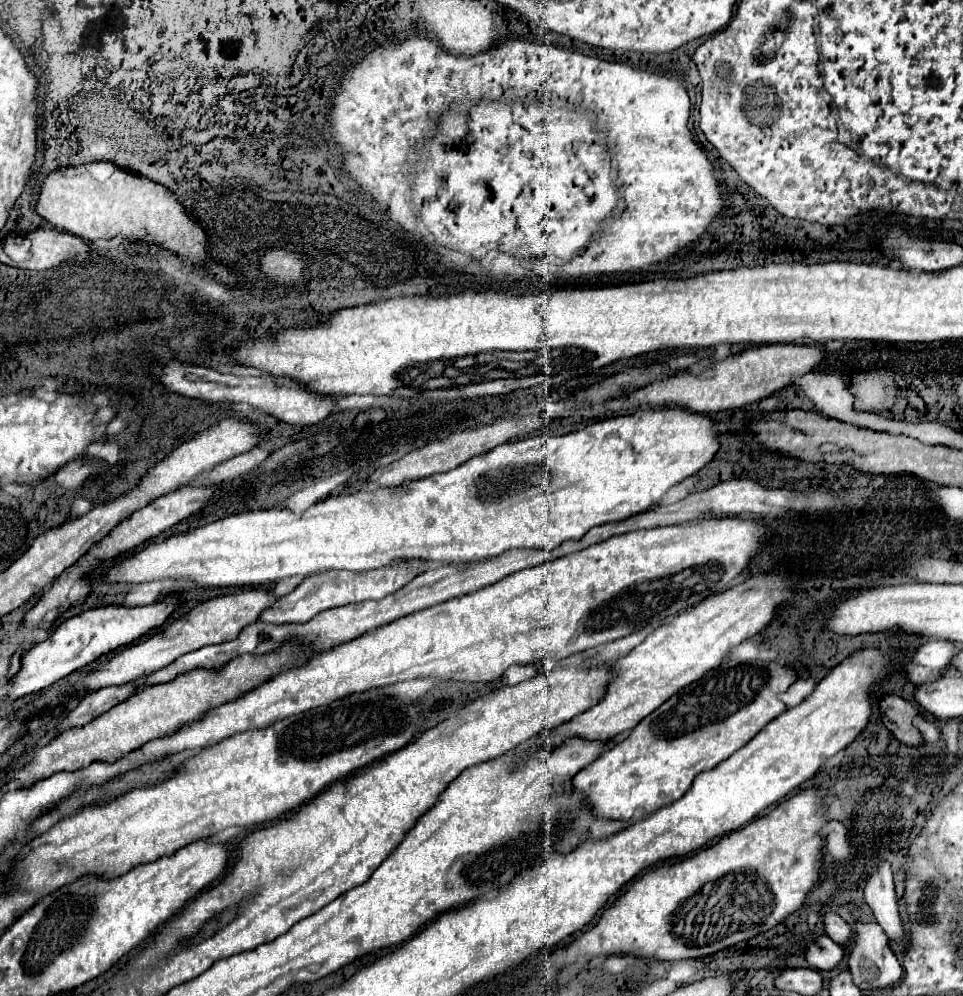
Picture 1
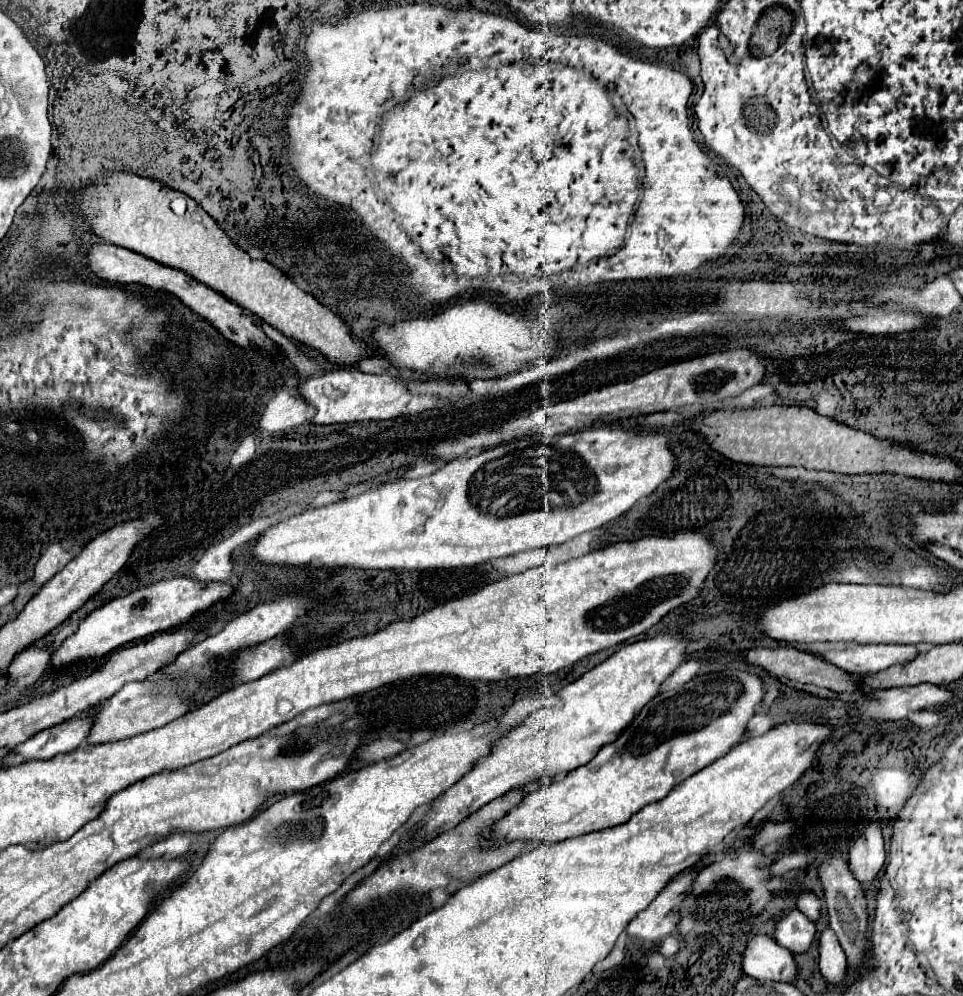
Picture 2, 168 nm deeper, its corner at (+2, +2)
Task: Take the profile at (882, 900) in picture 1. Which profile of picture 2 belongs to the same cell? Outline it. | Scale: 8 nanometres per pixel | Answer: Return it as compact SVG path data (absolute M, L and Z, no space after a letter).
M877 822L867 824L861 836L855 836L849 848L849 866L859 882L873 882L885 864L883 836Z

